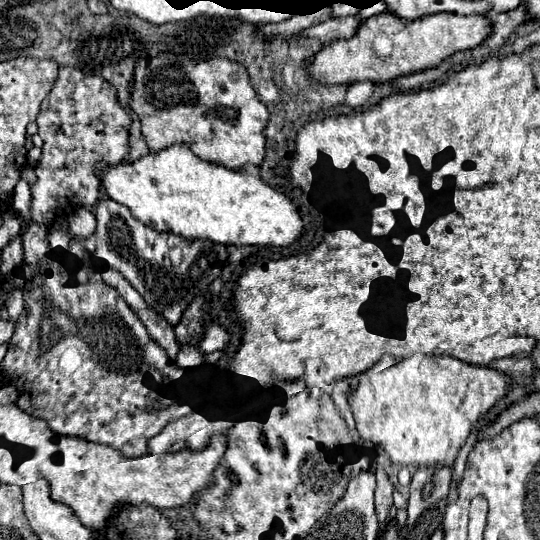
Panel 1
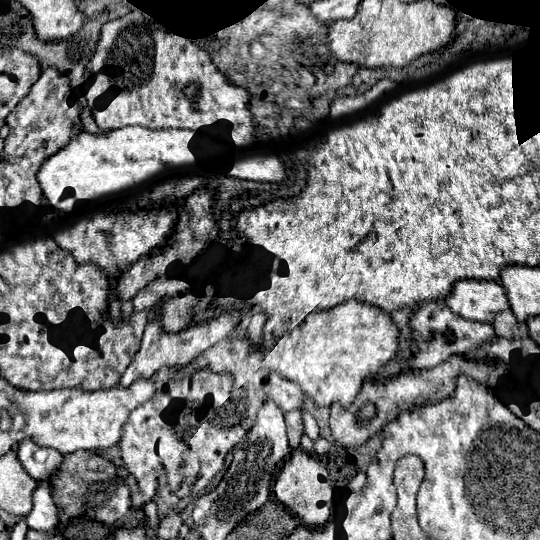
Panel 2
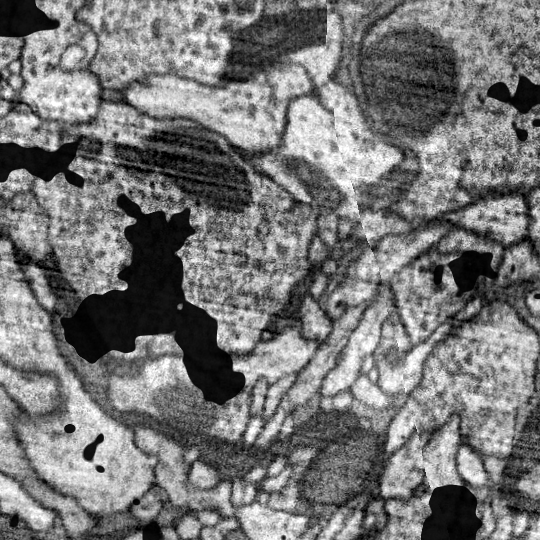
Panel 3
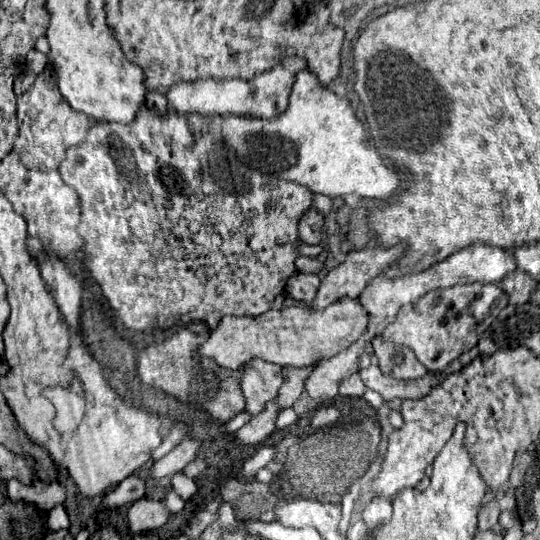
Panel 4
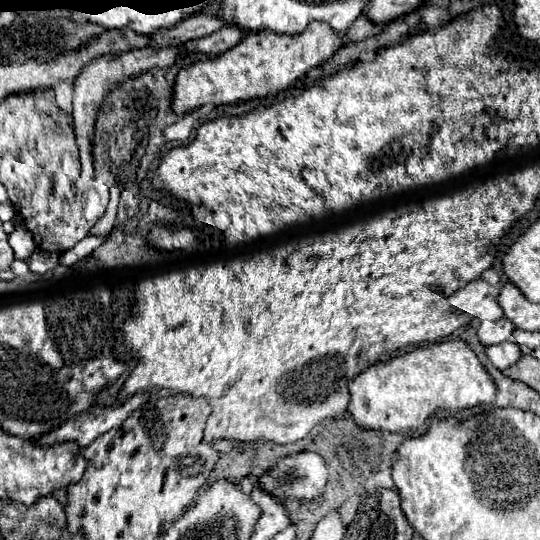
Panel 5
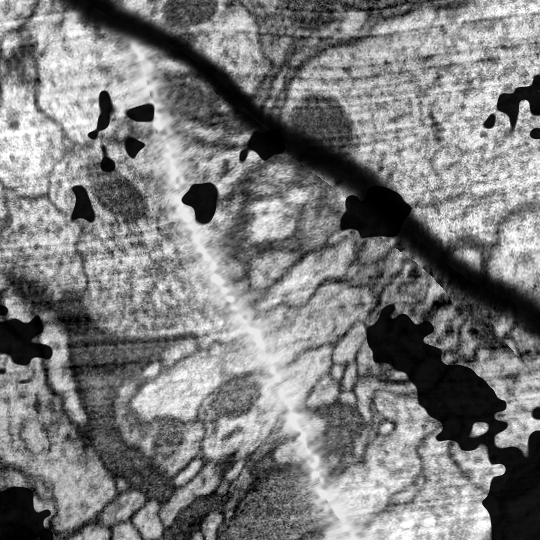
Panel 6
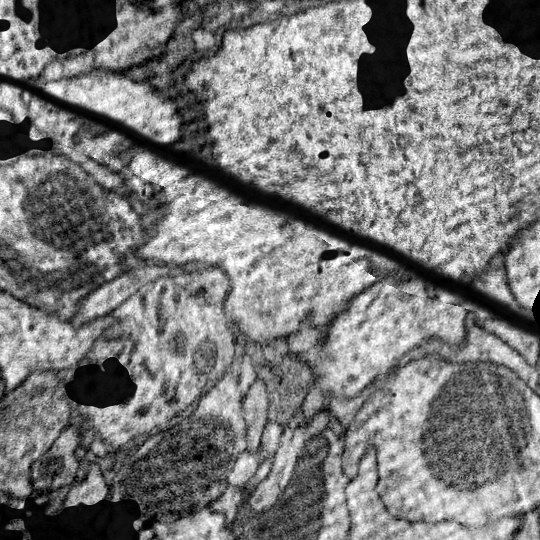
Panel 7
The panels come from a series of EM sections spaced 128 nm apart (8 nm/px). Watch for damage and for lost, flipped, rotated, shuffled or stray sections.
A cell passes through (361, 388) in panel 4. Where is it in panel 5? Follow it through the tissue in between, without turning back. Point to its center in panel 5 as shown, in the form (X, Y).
(275, 518)

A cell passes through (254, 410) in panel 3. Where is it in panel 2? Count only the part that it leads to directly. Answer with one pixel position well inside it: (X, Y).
(188, 426)

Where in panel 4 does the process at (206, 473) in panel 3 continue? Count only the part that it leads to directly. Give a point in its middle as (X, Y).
(186, 452)

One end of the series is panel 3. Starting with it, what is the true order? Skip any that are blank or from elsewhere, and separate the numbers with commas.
3, 4, 6, 2, 1, 7, 5

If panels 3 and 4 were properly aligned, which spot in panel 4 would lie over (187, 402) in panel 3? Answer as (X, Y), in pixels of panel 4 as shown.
(207, 367)

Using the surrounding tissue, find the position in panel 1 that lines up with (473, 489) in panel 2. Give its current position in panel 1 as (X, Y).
(538, 505)

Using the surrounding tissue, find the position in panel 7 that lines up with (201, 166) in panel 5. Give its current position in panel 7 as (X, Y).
(204, 85)

